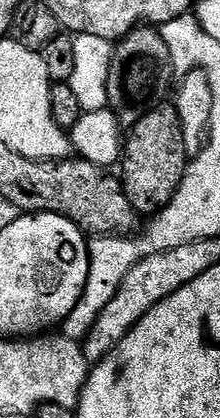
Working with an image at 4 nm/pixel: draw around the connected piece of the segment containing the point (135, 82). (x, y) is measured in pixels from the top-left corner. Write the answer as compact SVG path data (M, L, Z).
M153 28L132 30L113 46L113 59L110 61L110 74L107 78L108 109L121 121L122 127L132 128L148 110L162 105L168 99L165 98L168 94L170 97L174 82L175 71L171 56L160 33Z

